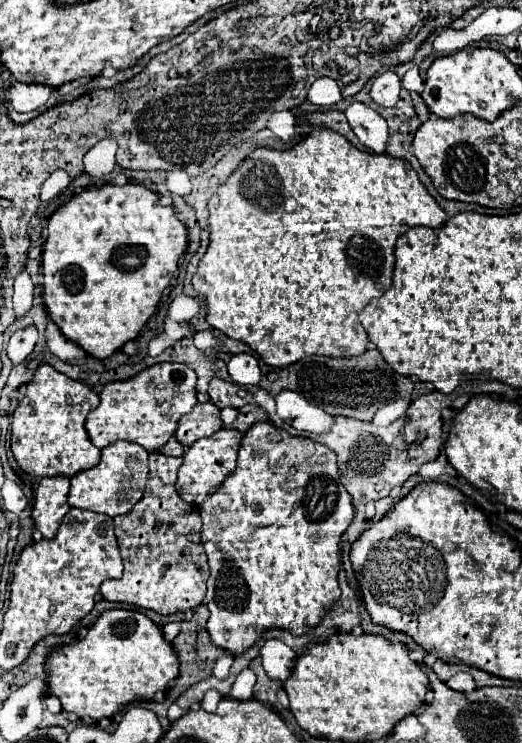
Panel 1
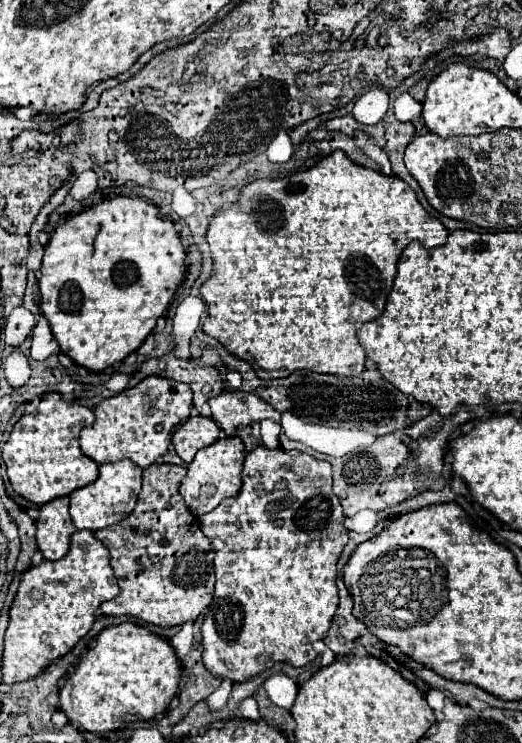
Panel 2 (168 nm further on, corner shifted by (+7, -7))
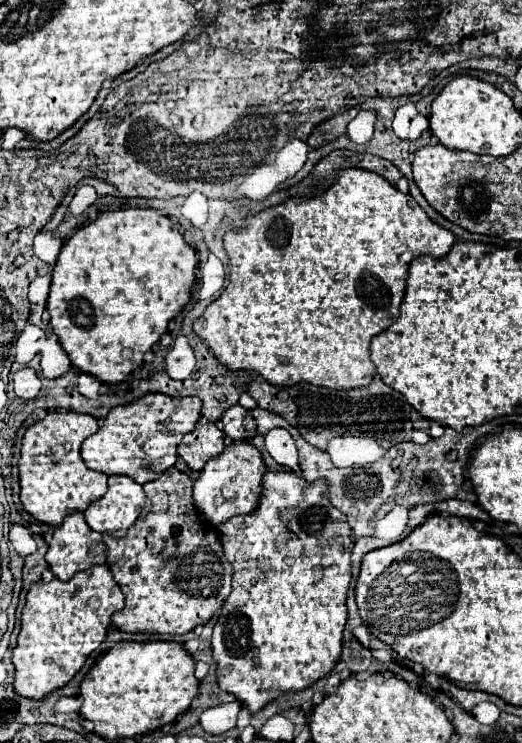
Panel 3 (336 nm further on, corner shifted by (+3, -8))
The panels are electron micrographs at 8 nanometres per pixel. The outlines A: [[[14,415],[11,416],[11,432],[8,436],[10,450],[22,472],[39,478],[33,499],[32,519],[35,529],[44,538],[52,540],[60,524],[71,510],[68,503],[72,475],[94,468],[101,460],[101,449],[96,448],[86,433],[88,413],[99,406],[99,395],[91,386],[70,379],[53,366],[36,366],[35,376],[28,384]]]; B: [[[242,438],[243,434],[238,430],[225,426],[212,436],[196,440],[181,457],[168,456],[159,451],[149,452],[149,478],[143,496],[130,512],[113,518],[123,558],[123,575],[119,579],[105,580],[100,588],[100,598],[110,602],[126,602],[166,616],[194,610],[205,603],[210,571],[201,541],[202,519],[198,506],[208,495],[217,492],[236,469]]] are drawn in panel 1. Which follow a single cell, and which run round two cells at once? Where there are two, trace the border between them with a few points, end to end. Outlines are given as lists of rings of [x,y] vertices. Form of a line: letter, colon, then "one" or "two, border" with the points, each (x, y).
A: two, border (39, 479), (44, 476), (53, 475), (63, 475), (68, 479)
B: two, border (181, 457), (182, 463), (177, 472), (175, 488), (182, 498), (197, 506)

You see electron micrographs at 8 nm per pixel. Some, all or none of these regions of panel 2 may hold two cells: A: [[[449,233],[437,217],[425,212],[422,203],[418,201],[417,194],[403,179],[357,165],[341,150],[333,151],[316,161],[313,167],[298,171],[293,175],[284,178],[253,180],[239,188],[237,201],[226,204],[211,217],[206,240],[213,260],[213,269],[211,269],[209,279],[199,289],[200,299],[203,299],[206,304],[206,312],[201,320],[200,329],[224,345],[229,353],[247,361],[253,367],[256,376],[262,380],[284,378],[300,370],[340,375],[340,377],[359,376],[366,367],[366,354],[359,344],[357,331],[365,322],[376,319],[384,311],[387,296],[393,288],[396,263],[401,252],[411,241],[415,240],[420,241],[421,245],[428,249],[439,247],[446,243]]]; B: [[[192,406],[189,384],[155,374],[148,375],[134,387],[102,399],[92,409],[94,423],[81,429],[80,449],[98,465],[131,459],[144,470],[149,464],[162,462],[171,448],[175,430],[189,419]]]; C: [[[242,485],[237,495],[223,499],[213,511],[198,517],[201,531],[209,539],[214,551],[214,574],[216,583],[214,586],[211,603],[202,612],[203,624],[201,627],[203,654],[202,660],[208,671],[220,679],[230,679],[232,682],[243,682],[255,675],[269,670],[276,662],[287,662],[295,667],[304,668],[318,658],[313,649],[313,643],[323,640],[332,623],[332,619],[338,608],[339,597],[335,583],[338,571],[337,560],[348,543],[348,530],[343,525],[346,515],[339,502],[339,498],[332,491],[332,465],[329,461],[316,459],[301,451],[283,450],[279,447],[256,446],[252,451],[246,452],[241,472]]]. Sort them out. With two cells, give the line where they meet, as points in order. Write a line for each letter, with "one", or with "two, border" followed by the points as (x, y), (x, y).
A: one
B: one
C: one

